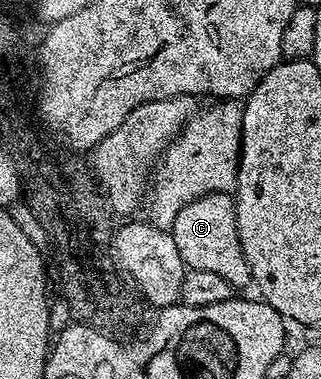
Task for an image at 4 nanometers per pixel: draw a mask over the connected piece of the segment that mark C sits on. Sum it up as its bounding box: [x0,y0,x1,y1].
[169,194,252,288]

